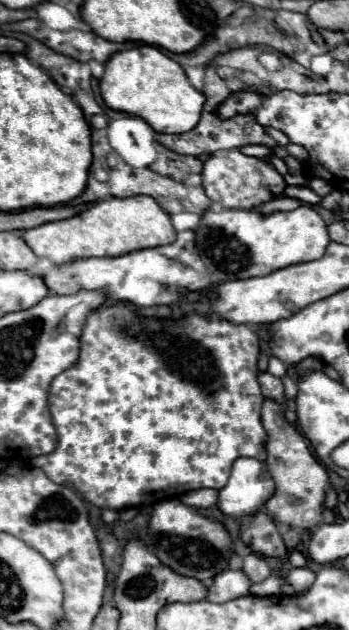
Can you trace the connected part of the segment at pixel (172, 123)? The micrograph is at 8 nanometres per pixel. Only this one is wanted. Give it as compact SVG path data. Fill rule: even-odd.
M153 45L113 53L105 63L99 89L107 107L145 119L157 133L185 133L193 129L205 103L203 93L187 81L183 67Z

